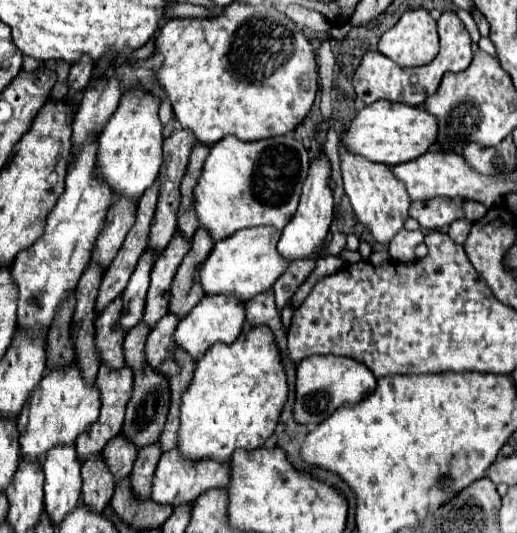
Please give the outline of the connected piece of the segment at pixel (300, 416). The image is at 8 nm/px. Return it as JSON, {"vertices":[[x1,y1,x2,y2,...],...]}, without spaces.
{"vertices":[[318,355,304,359,298,365,298,379,296,379,296,405,294,405,294,419,304,425,318,425,326,417,330,417,338,407,344,403,358,403,368,397,376,389,376,377,364,363,354,359,338,359,334,355]]}

